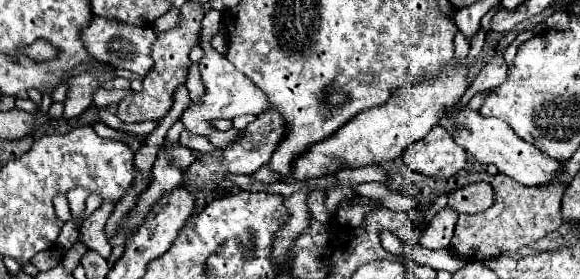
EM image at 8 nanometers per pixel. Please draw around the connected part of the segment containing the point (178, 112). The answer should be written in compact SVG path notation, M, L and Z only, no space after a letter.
M181 84L174 92L173 105L168 114L159 121L158 126L172 126L177 120L180 119L185 108L190 104L191 100L189 92L185 84Z

